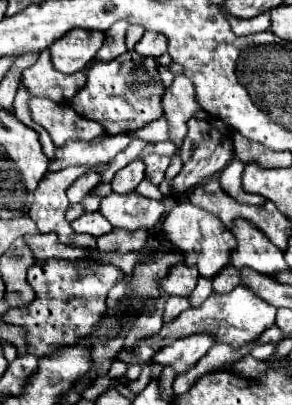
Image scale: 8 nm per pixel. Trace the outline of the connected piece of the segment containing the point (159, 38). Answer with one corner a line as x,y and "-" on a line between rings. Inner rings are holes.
146,32
142,36
142,40
134,46
134,50
142,56
162,56
168,48
168,42
166,42
166,36
164,34
158,34
158,32

